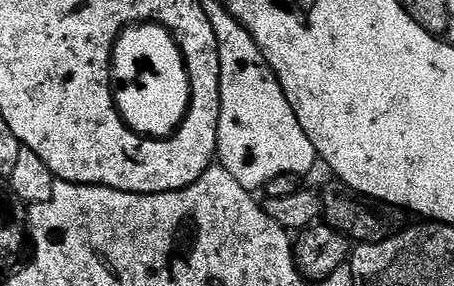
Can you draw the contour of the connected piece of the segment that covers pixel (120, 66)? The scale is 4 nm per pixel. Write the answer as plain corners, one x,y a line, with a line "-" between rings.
147,27
129,31
119,45
117,53
117,71
115,77
121,77
123,87
119,93
121,107
127,115
127,119
141,131
149,133
165,133
169,127
175,126
183,112
184,105
188,104
186,80
183,80
183,67
179,67
179,55
175,55
175,47
171,47
171,39
159,31
159,27

